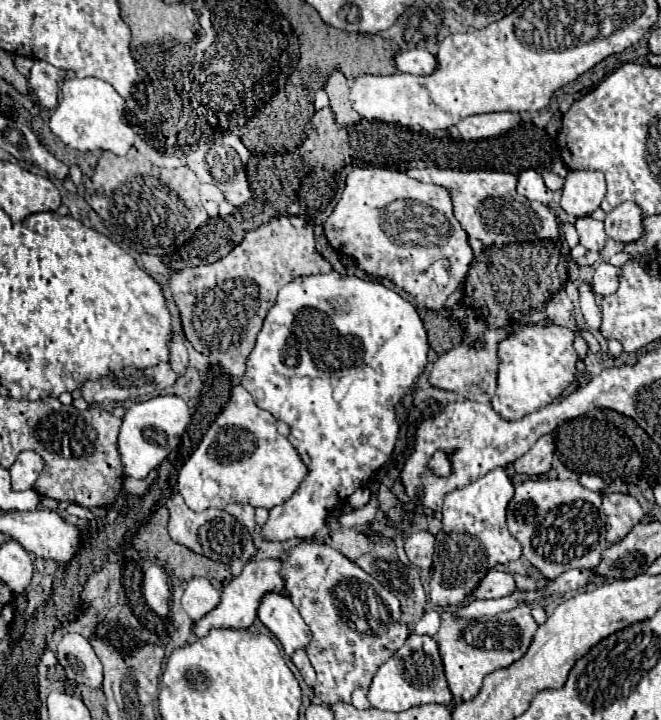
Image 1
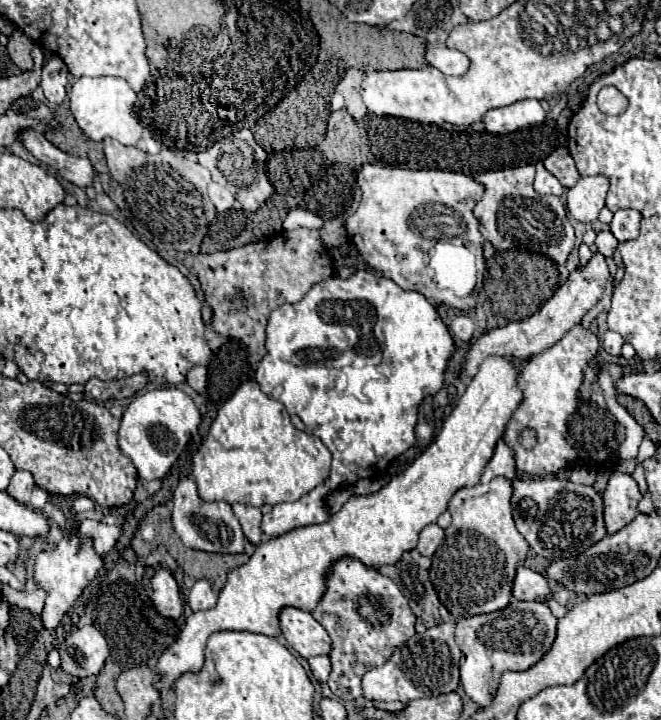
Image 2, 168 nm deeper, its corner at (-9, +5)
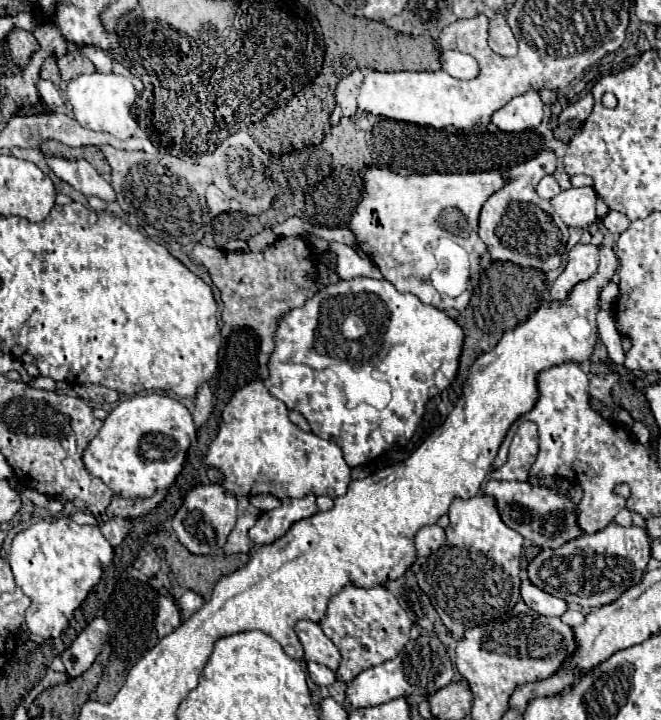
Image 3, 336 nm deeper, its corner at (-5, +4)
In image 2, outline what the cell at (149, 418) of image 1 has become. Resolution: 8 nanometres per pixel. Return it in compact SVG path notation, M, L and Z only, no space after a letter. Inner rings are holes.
M175 386L149 390L135 396L125 408L119 428L119 448L133 460L141 478L163 478L191 440L191 434L197 432L199 422L201 414L191 396L183 390Z

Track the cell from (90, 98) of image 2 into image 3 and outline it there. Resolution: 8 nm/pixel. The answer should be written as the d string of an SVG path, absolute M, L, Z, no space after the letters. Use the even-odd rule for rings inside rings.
M85 73L69 81L67 97L73 107L75 119L91 131L107 131L117 139L129 139L137 131L137 121L131 113L131 105L137 99L137 91L129 77L115 73Z

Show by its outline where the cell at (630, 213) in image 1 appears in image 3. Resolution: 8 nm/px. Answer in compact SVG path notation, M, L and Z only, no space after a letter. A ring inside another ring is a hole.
M609 211L609 215L605 217L603 223L605 223L605 227L607 227L611 233L623 233L623 231L631 225L629 217L623 215L623 213L619 213L619 211Z

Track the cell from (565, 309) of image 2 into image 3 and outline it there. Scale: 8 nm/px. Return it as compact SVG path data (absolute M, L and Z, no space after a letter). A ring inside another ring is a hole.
M577 243L569 251L569 263L567 263L565 271L551 285L551 299L557 299L557 301L565 299L573 285L593 277L597 271L597 261L599 261L599 247L595 247L591 243L587 243L587 245Z

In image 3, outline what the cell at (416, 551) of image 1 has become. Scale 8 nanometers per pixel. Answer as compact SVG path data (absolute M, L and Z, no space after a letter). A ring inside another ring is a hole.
M427 525L423 529L419 529L417 537L415 537L415 545L417 545L417 555L419 557L429 557L431 551L437 551L445 541L445 531L439 525Z

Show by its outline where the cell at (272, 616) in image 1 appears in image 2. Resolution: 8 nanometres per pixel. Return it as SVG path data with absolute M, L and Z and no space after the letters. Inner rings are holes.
M283 608L279 612L281 632L291 648L295 648L303 658L327 654L331 650L331 640L325 628L311 616L311 612L299 608Z

